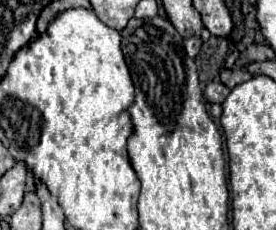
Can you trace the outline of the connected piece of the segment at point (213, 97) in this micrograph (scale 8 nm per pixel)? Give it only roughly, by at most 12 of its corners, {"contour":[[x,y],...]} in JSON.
{"contour":[[221,82],[205,86],[205,100],[221,104],[229,88]]}

